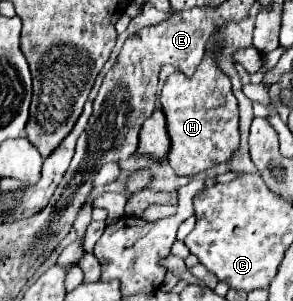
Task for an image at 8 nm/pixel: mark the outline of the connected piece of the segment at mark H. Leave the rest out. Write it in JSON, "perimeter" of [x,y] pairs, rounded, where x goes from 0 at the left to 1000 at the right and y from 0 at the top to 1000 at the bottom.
{"perimeter":[[[758,136],[724,143],[655,256],[601,236],[560,269],[546,342],[567,375],[573,449],[587,468],[573,542],[608,581],[662,588],[689,568],[744,555],[751,542],[778,548],[819,488],[812,336],[792,309],[785,256],[744,223],[751,163]]]}

